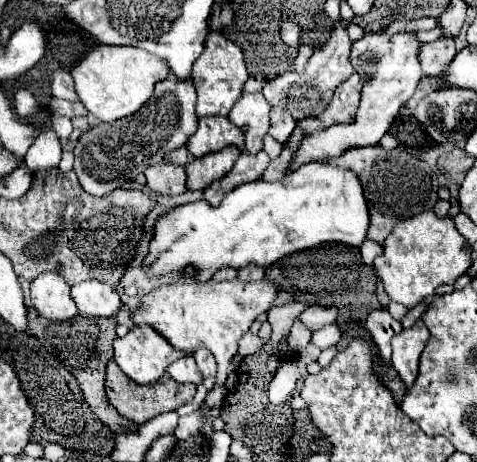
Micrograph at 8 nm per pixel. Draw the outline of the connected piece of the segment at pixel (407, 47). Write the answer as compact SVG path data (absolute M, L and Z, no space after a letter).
M370 32L362 40L354 42L350 64L362 76L364 82L362 100L356 118L350 124L332 124L324 130L304 134L298 150L294 152L290 164L286 166L286 172L294 172L306 162L342 156L350 148L378 144L380 138L388 132L390 124L394 122L398 110L404 106L404 102L408 102L408 98L416 90L416 84L422 78L422 70L418 62L418 46L420 42L416 40L414 32L400 32L394 36L388 36L384 32Z

